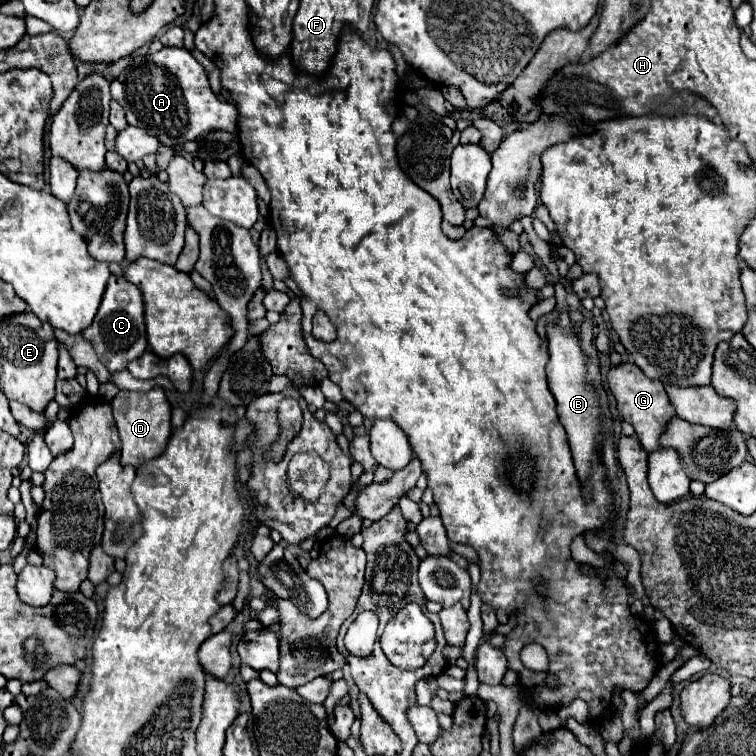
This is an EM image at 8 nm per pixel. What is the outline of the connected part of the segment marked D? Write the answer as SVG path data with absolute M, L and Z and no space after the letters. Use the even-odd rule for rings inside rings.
M154 388L150 392L126 392L120 390L112 400L112 412L116 420L116 428L122 442L122 464L138 468L142 462L160 456L170 440L170 404L162 392L162 388Z

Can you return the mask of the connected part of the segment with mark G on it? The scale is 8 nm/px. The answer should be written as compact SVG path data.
M624 362L620 366L610 368L608 386L610 386L610 390L612 390L614 398L616 398L620 416L634 426L636 436L638 436L640 444L644 446L644 450L646 452L660 450L660 436L662 436L666 424L670 422L670 418L676 416L668 396L664 392L662 382L654 380L654 378L648 378L644 372L640 372L640 368L636 368L636 364Z

